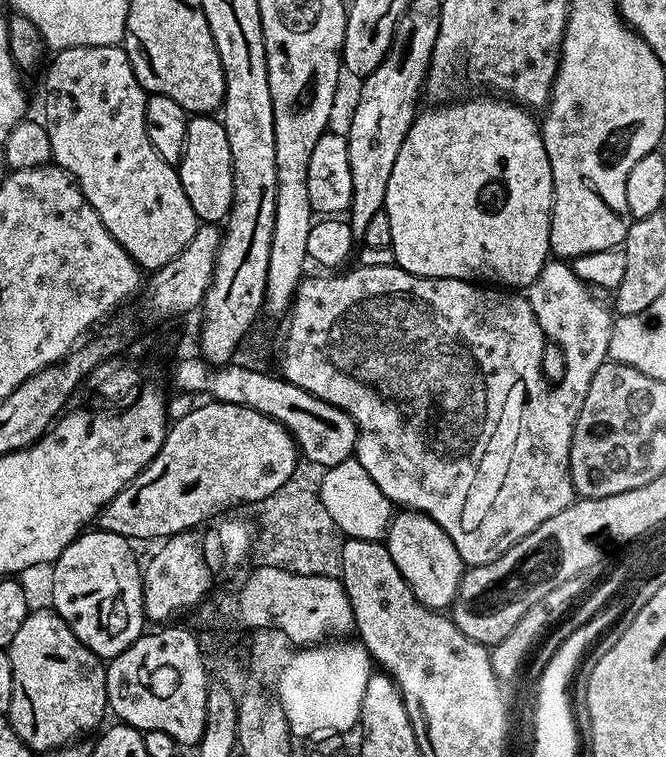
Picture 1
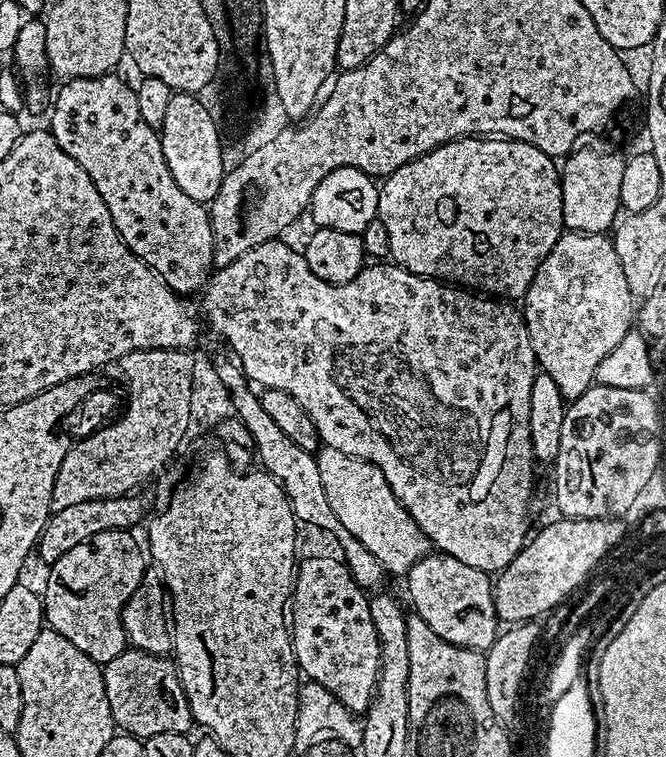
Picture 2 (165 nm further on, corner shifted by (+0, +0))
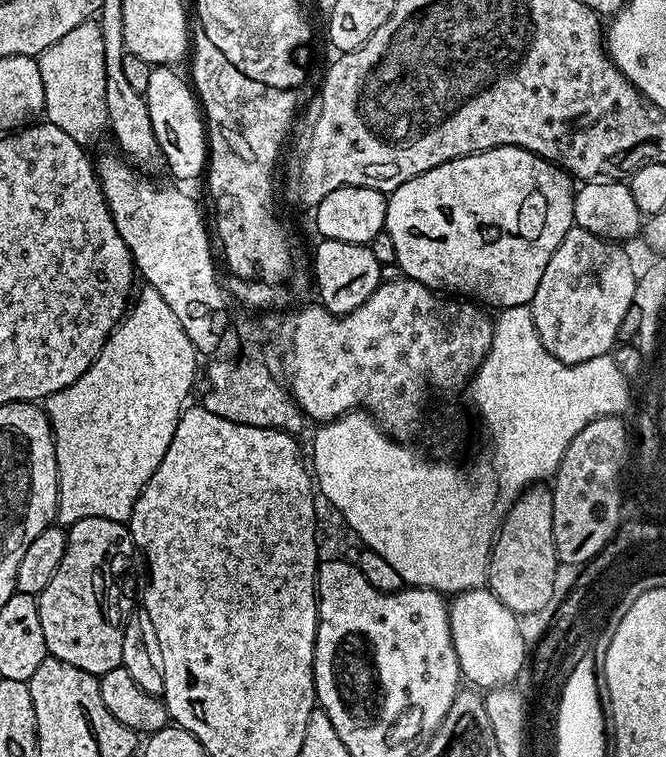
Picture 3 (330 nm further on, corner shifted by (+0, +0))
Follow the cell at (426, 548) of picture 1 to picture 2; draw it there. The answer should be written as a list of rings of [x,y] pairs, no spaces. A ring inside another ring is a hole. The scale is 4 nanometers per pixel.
[[[429,554],[420,559],[406,573],[408,596],[415,615],[420,616],[446,642],[459,648],[487,650],[498,635],[498,617],[492,589],[494,580],[489,573],[458,562],[458,558],[443,554]]]

